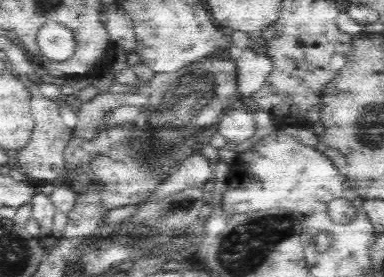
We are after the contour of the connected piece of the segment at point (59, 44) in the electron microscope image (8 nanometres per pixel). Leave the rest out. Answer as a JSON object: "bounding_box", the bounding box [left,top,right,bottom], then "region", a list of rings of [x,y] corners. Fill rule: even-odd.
{"bounding_box":[37,22,77,62],"region":[[[47,22],[39,30],[37,44],[41,54],[53,62],[69,60],[77,48],[75,34],[71,34],[69,30],[65,30],[61,24],[55,24],[55,22]]]}

